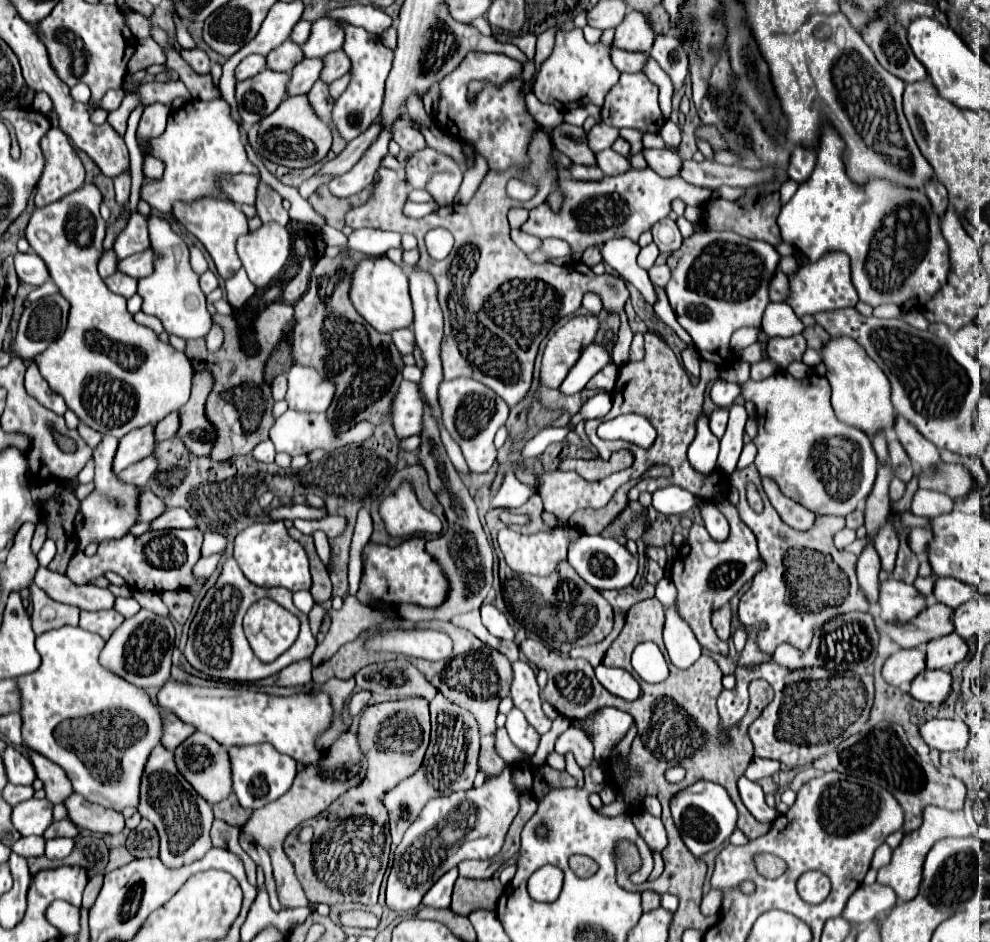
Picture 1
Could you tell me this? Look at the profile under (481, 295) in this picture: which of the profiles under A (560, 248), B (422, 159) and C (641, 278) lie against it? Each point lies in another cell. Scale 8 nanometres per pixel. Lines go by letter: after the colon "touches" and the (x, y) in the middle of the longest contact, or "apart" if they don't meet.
A: touches (535, 263)
B: touches (405, 181)
C: touches (622, 278)

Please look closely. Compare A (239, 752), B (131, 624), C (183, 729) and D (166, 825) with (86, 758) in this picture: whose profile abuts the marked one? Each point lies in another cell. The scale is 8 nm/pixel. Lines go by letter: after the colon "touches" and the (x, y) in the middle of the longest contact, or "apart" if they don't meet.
A: apart
B: touches (115, 673)
C: touches (161, 725)
D: touches (142, 773)

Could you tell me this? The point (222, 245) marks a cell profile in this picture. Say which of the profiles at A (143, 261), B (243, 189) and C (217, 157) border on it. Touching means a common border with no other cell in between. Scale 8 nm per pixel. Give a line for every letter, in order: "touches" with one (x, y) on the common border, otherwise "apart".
A: apart
B: touches (233, 202)
C: touches (195, 199)

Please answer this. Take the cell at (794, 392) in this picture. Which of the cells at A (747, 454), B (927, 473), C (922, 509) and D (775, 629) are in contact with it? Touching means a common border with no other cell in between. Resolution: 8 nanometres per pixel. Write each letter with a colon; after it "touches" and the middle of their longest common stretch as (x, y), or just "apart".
A: touches (756, 450)
B: apart
C: apart
D: touches (830, 514)

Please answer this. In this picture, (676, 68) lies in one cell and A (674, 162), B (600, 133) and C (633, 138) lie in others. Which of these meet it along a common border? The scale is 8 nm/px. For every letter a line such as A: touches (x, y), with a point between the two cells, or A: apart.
A: apart
B: apart
C: apart

